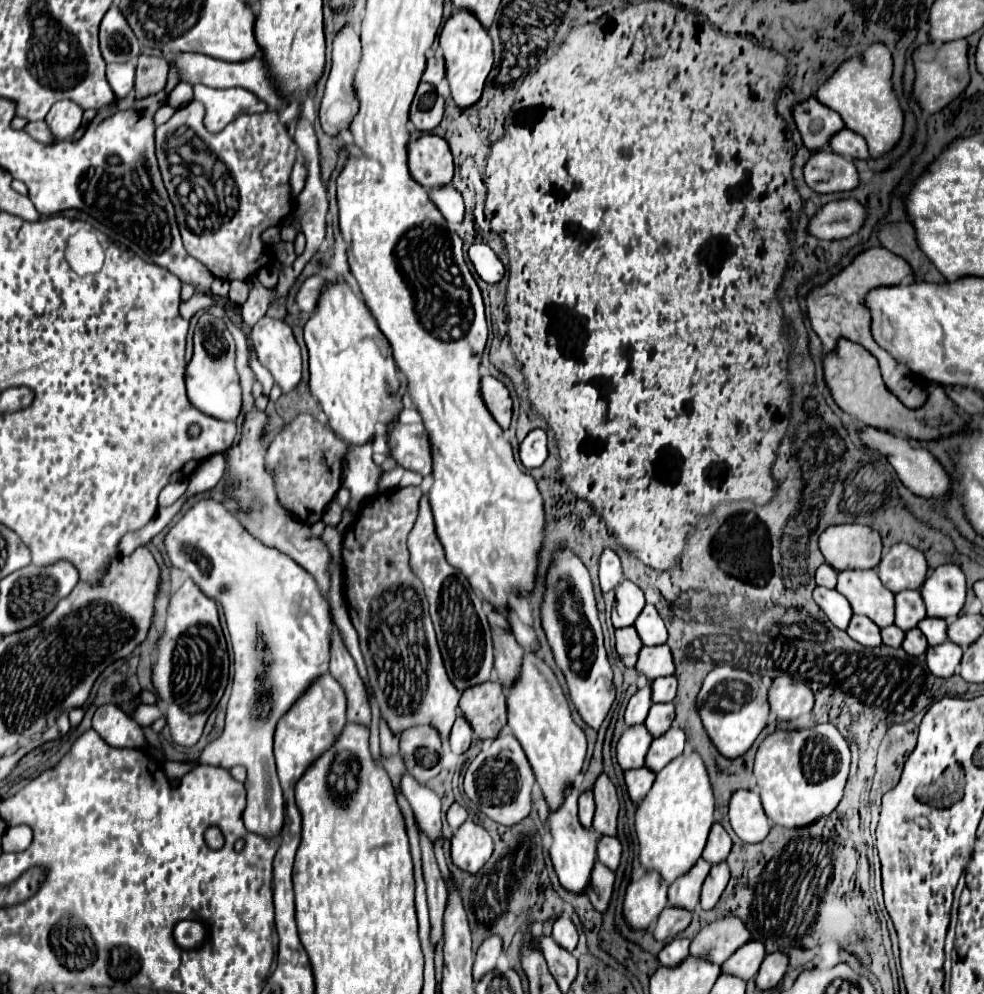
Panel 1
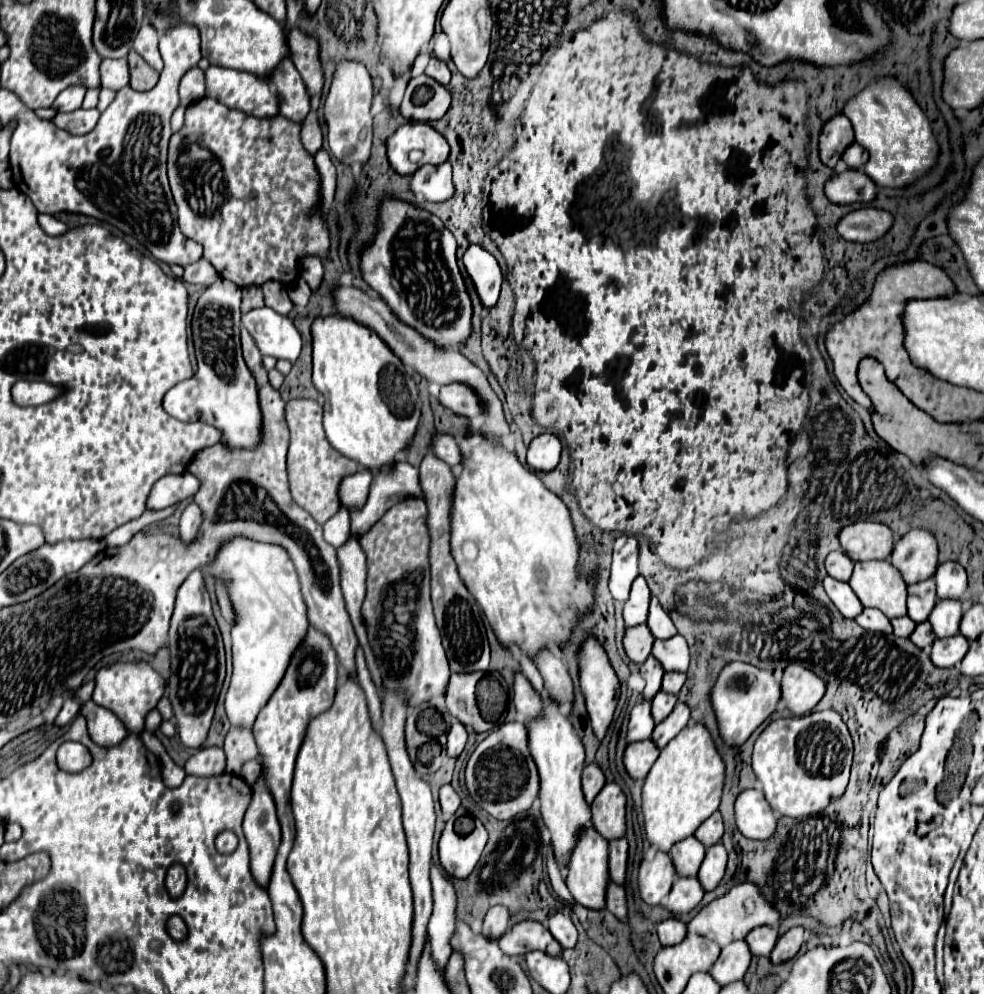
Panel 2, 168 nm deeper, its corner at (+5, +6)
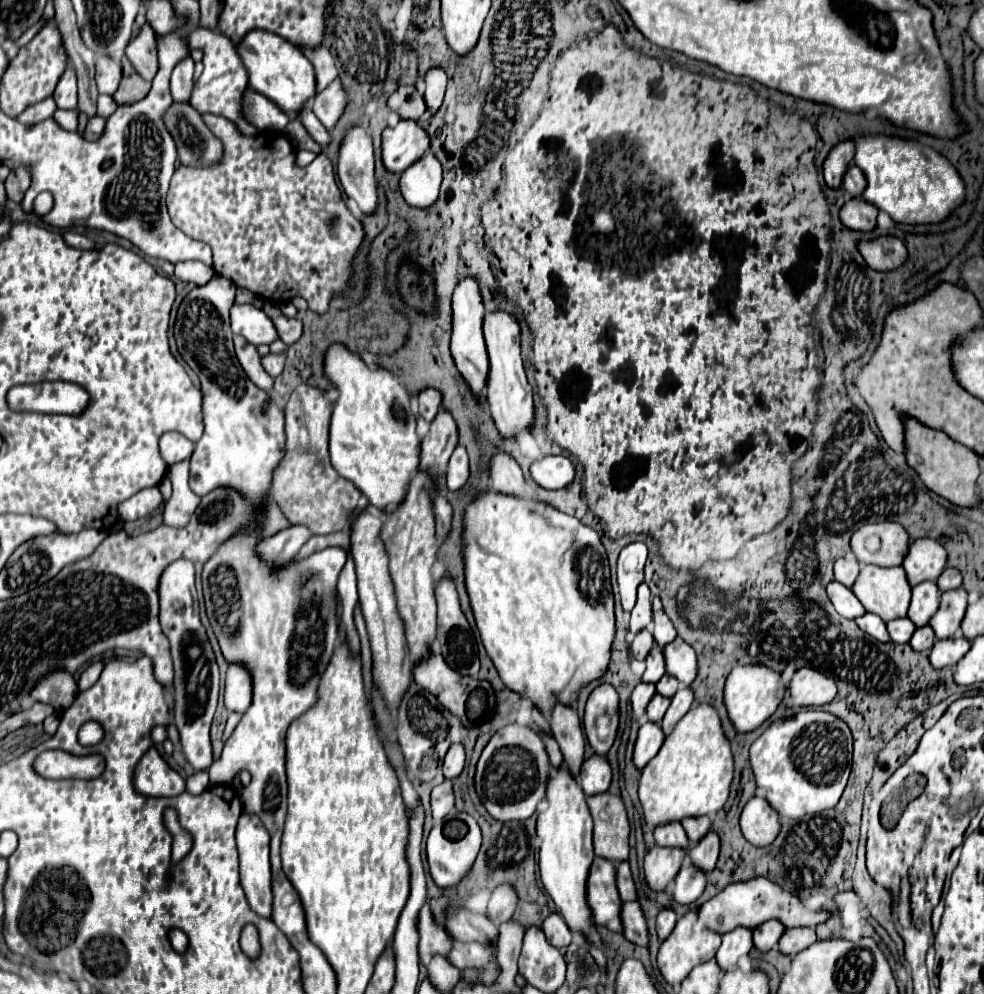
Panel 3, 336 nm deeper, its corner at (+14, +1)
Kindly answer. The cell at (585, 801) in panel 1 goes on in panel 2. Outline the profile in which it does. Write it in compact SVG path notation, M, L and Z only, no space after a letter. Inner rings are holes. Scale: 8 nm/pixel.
M594 762L588 764L584 768L584 774L582 774L582 790L584 790L588 804L592 804L592 800L596 798L596 794L602 790L604 784L606 784L606 776L604 776L602 768Z

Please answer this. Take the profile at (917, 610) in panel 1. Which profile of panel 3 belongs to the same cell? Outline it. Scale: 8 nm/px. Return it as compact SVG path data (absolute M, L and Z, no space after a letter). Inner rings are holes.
M923 581L913 587L907 617L915 623L915 627L923 627L929 623L929 619L935 615L939 607L939 597L941 593L933 581Z

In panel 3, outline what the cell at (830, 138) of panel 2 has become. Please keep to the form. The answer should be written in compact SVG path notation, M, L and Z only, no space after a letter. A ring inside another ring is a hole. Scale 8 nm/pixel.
M851 139L839 141L829 151L829 155L825 157L825 163L823 163L823 175L825 175L825 181L829 187L837 189L841 185L843 173L847 171L849 163L853 161L853 155L855 155L855 145Z

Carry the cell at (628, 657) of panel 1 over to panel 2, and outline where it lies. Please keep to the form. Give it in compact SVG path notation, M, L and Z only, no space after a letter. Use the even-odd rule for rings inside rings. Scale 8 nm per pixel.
M634 626L634 628L626 628L624 634L624 650L628 654L628 658L636 664L644 664L644 660L650 656L652 652L652 644L654 644L654 636L650 632L650 628L644 626Z

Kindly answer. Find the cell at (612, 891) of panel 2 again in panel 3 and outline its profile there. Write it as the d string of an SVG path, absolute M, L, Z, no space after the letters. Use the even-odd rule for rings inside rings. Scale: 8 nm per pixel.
M627 901L621 905L621 925L625 939L629 939L635 945L647 947L647 923L639 903Z

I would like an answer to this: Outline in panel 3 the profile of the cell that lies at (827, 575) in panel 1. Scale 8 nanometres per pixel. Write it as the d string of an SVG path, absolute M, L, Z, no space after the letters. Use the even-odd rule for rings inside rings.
M843 557L843 559L837 559L835 565L833 565L833 575L835 575L835 581L843 583L845 587L851 587L859 575L859 563L855 561L855 557Z

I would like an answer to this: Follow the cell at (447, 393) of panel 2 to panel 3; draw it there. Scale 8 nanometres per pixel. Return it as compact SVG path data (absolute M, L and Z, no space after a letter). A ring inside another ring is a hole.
M423 389L419 395L417 395L417 401L419 401L419 413L421 417L431 423L443 403L443 395L437 391L437 389Z

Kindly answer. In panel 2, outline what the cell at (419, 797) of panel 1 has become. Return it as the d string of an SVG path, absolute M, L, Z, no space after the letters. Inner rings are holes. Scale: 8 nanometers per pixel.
M432 866L430 870L432 888L434 888L434 912L428 924L428 936L430 936L430 956L436 968L440 970L444 978L446 964L450 960L450 932L454 932L454 920L456 920L456 892L442 876L438 866Z

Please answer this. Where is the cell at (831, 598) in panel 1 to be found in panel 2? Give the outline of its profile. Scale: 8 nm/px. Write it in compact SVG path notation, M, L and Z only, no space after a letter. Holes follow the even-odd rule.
M826 576L824 578L824 588L826 588L826 594L836 604L836 608L842 612L844 618L856 618L864 610L860 598L854 594L854 590L850 588L848 582Z

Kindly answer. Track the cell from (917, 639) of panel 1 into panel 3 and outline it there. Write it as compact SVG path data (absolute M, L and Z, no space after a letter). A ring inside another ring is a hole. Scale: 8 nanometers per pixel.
M925 625L925 627L915 629L909 645L911 645L915 651L927 651L927 649L933 647L933 641L935 641L935 633L933 633L933 629L931 629L929 625Z

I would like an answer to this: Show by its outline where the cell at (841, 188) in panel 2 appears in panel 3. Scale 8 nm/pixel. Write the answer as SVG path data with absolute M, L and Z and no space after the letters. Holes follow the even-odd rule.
M851 197L849 201L843 203L843 207L839 209L839 219L845 227L849 229L857 229L857 231L869 231L875 227L875 219L877 219L877 207L873 207L871 203L863 201L861 197Z

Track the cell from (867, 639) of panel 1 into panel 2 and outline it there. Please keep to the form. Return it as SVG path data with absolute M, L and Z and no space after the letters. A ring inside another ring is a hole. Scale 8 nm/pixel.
M864 608L862 614L856 616L858 624L866 630L872 630L872 632L882 632L882 634L892 634L892 624L890 620L876 608Z

